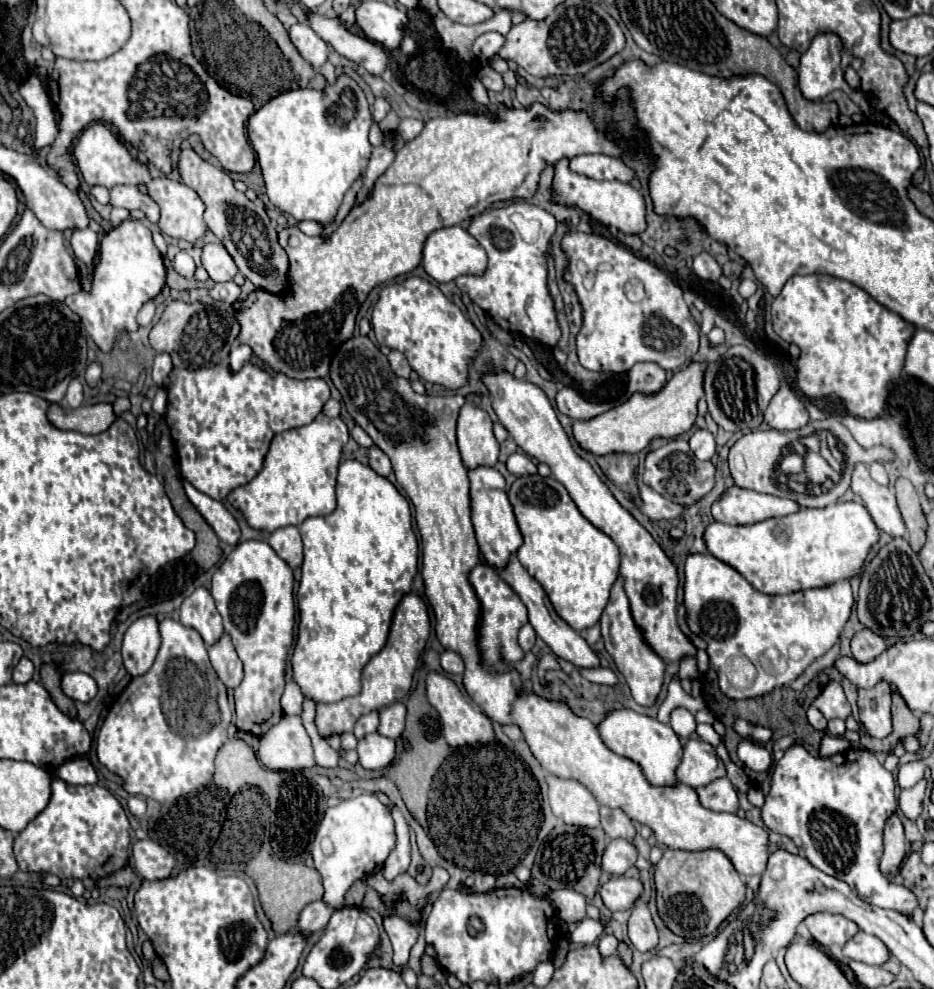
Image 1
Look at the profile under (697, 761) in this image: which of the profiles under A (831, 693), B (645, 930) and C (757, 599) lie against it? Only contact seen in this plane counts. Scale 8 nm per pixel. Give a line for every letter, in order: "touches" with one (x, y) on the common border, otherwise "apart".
A: apart
B: apart
C: apart

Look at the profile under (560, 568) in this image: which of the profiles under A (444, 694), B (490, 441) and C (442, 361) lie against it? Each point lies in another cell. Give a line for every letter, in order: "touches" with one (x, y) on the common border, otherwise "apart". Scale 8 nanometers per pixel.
A: apart
B: apart
C: apart

